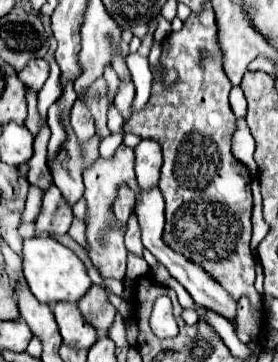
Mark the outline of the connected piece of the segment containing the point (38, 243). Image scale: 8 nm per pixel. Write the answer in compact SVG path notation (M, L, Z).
M34 236L24 240L24 276L28 280L32 294L44 304L54 304L62 300L78 302L92 286L84 262L70 248L56 242L52 236Z

